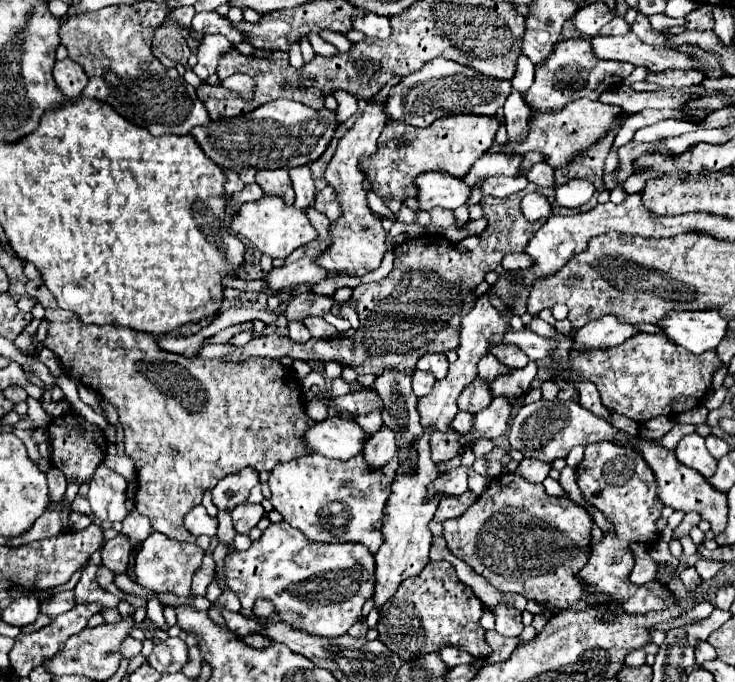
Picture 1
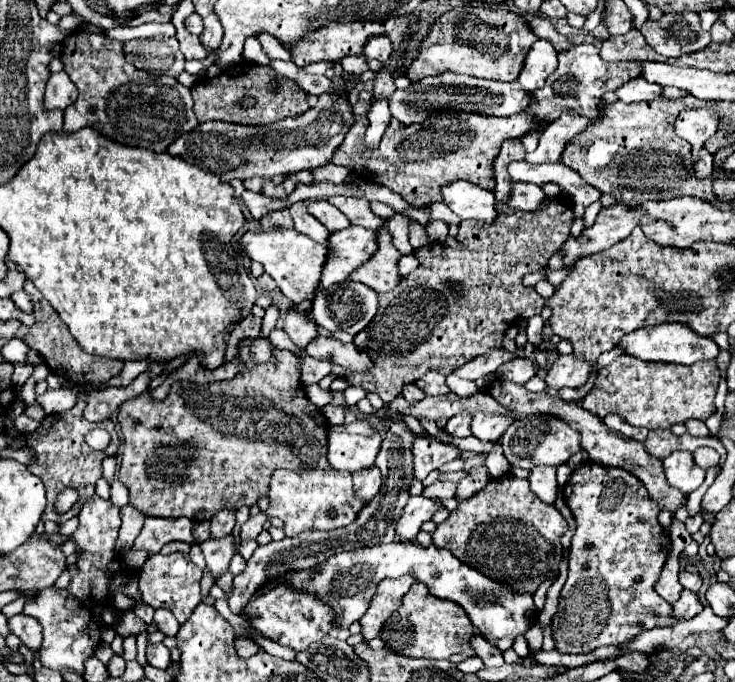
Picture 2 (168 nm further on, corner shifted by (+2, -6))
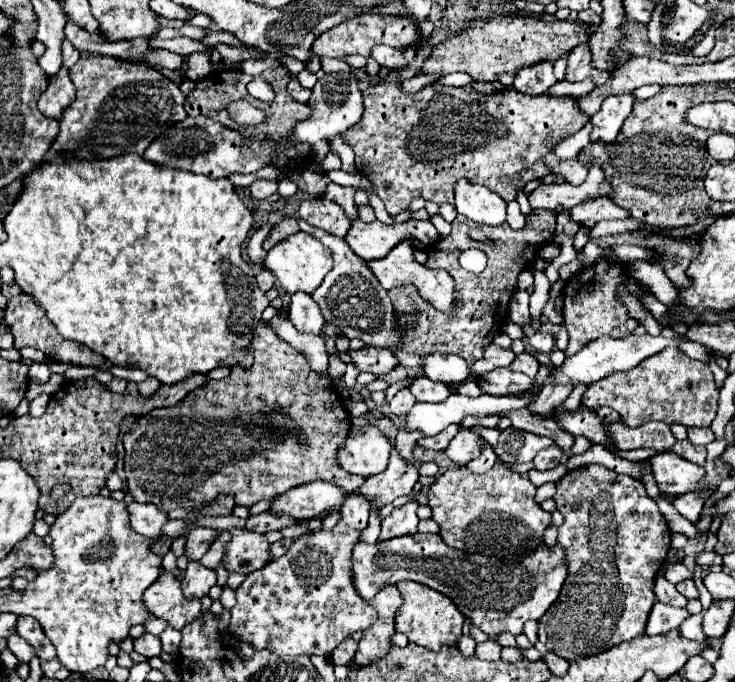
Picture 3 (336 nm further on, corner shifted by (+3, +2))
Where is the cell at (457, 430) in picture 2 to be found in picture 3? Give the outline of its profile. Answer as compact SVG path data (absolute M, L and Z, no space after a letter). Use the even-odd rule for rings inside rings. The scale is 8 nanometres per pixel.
M449 425L449 429L443 429L441 433L437 433L437 437L423 437L417 443L423 447L429 447L429 449L435 449L435 451L447 449L447 445L451 443L451 439L457 435L459 429L461 429L461 425Z

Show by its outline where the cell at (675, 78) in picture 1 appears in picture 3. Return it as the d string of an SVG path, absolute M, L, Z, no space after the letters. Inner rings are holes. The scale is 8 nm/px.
M623 93L623 95L607 97L603 101L601 109L591 117L593 119L591 141L605 141L605 143L615 141L623 121L631 113L633 103L635 103L635 95L633 93Z

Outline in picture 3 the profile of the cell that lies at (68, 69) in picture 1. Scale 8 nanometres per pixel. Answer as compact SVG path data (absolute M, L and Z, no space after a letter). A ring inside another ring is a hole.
M65 67L59 69L57 77L49 79L49 85L45 89L45 93L39 97L39 111L45 117L53 117L53 119L61 119L63 109L75 101L75 89L73 83L69 79L69 73Z

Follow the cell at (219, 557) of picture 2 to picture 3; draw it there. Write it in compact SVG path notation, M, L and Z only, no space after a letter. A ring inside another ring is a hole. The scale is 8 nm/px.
M189 561L185 569L185 579L183 579L183 593L185 597L203 597L209 593L209 589L217 583L217 573L215 569L209 569L201 565L201 561Z

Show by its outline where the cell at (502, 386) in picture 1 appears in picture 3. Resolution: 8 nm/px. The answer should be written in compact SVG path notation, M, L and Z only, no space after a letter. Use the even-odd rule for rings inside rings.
M463 427L463 429L453 437L453 441L449 443L447 455L449 455L455 463L465 465L465 463L469 463L471 459L477 459L477 457L481 455L481 445L483 445L483 437L481 437L477 431Z

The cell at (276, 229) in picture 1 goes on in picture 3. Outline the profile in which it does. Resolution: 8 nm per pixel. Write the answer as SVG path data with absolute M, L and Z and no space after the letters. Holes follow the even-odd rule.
M299 231L299 233L289 235L285 241L279 241L273 249L269 249L263 263L277 277L277 281L281 283L281 287L287 293L297 293L297 291L313 293L321 285L321 281L329 273L329 269L333 267L333 257L323 243L319 243L315 237Z

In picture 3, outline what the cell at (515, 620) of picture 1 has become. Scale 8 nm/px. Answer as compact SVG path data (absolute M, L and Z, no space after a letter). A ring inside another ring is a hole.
M405 535L375 545L359 541L353 547L353 585L363 601L371 601L373 595L387 583L403 579L419 581L447 597L459 607L459 611L471 619L489 639L497 639L501 633L519 635L529 619L541 619L549 605L557 599L567 575L565 553L559 545L553 551L543 545L529 557L499 559L469 555L453 549L441 541L439 535Z

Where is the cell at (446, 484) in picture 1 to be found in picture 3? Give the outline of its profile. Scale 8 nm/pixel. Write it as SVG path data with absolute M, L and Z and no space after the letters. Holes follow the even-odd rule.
M409 501L405 505L401 505L401 507L395 507L393 513L389 517L385 517L383 523L381 523L379 541L417 533L417 523L419 523L417 509L419 509L417 501Z

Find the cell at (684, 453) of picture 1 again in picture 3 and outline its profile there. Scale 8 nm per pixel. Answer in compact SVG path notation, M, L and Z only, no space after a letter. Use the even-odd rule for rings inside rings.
M657 453L649 459L653 477L657 481L659 491L671 493L671 495L683 495L689 491L705 491L711 487L697 485L699 479L705 475L705 469L699 465L693 465L691 461L685 461L683 457L677 457L677 453Z

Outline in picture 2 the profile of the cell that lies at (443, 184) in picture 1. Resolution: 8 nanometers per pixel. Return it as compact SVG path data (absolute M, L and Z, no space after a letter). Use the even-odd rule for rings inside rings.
M454 181L442 189L444 203L460 219L478 219L480 223L490 225L496 219L494 193L480 189L468 181Z

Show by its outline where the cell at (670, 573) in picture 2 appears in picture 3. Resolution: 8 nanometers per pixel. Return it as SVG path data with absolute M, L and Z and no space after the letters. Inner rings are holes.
M659 575L655 579L655 595L659 601L669 603L673 607L685 607L687 605L687 599L681 597L681 593L677 593L677 587L673 583L669 583L665 579L665 575Z

